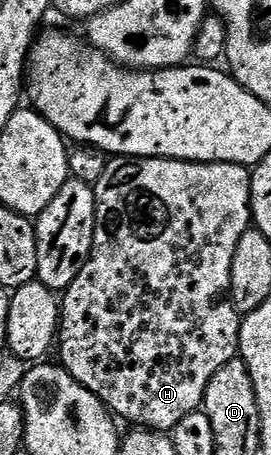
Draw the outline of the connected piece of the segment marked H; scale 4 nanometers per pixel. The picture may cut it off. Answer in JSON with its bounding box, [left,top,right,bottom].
[57,157,253,433]

